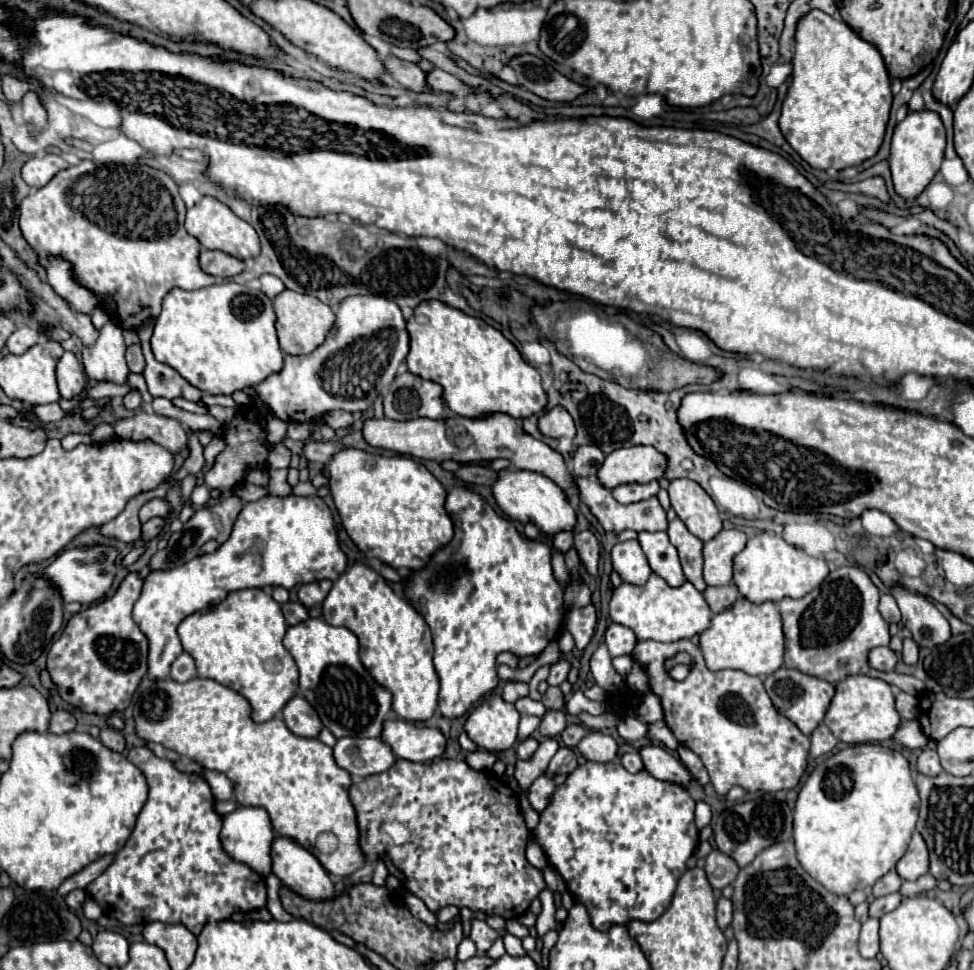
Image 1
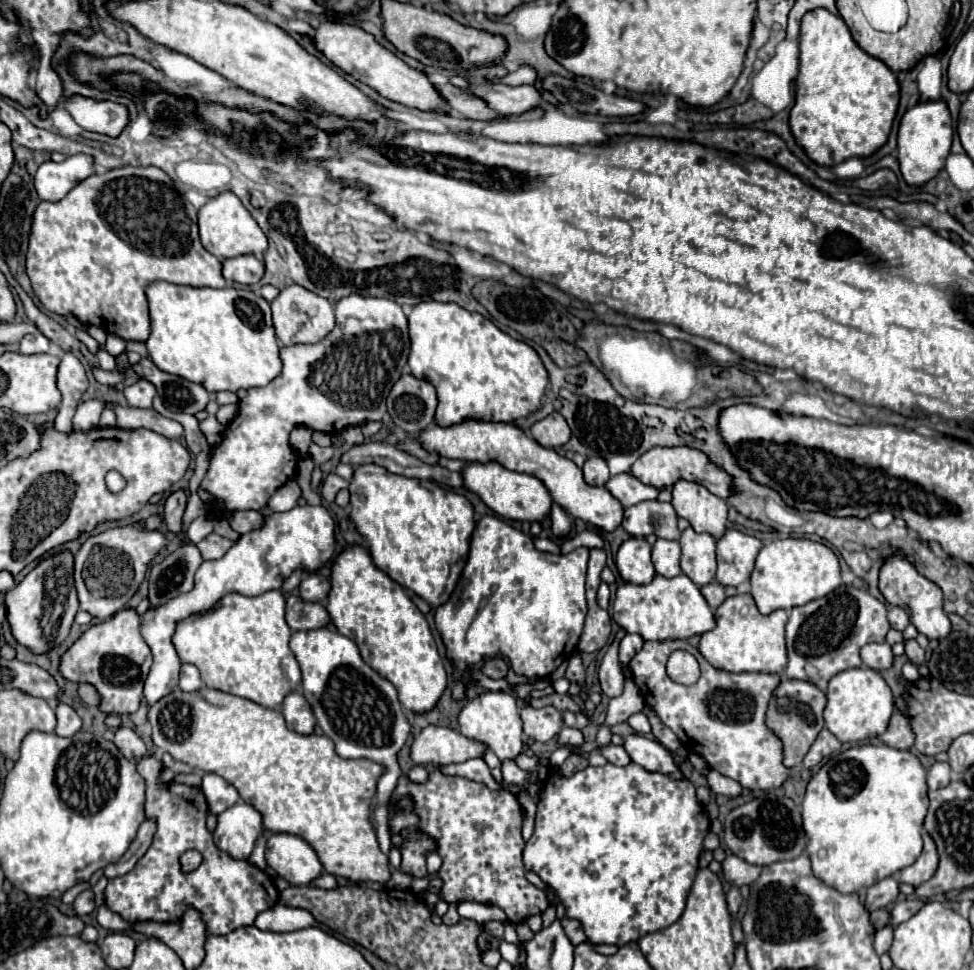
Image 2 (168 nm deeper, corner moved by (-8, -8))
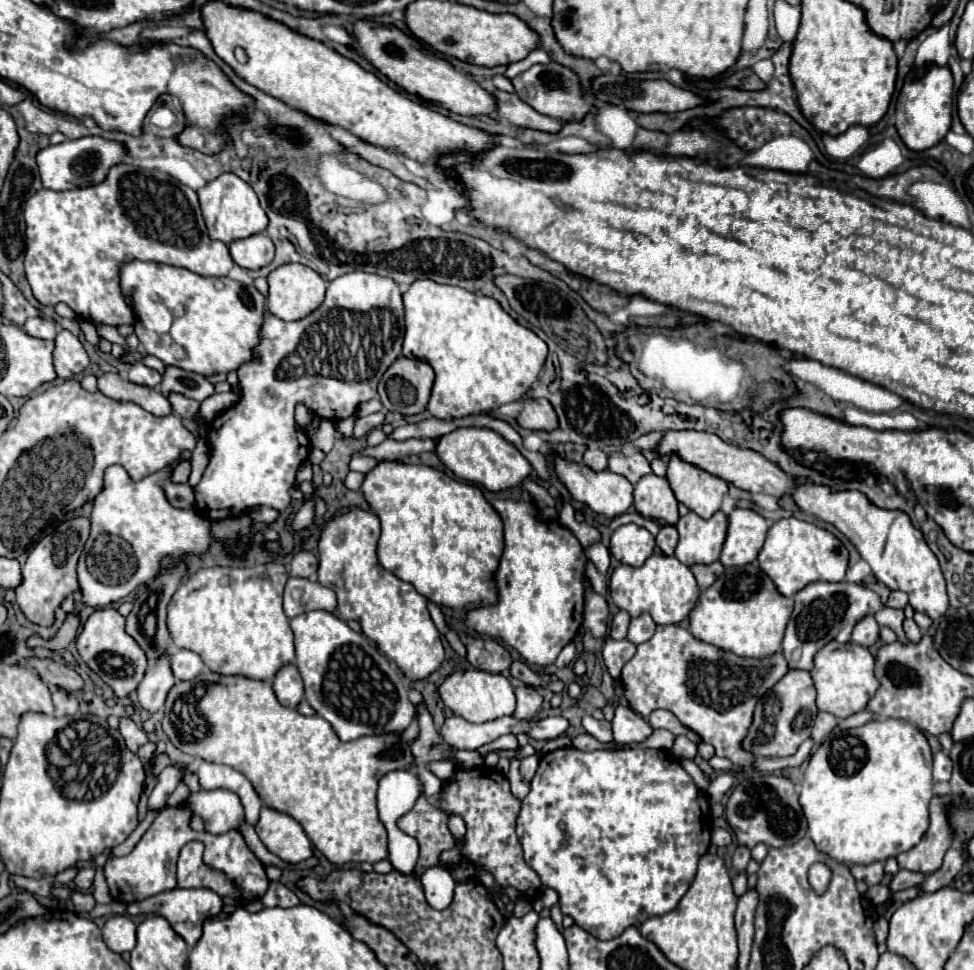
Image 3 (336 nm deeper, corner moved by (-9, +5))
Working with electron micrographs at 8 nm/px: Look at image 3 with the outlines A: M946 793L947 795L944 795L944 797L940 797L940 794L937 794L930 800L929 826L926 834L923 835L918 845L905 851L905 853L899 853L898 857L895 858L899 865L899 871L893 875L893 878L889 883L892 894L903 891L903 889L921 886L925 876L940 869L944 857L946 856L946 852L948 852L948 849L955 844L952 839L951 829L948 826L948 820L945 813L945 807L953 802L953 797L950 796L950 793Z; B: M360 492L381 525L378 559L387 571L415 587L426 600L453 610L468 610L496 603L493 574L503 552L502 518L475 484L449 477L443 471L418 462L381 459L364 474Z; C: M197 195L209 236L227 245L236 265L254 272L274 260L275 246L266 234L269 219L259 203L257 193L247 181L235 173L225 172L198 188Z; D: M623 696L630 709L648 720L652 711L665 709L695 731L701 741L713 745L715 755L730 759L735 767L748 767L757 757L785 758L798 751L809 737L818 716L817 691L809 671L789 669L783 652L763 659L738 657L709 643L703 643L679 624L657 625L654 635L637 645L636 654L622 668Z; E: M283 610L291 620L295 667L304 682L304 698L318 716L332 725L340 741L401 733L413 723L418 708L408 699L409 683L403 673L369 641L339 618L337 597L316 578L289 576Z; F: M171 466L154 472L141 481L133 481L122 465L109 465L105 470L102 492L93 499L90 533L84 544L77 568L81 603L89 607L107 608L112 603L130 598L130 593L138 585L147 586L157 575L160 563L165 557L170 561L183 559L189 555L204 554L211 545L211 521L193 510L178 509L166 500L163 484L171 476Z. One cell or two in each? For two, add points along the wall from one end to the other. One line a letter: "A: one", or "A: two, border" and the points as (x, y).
A: two, border (899, 870), (904, 868), (911, 871), (921, 871), (925, 875)
B: one
C: two, border (265, 232), (257, 232), (243, 238), (238, 238), (227, 245)
D: two, border (789, 670), (755, 704), (753, 717), (742, 741), (742, 746), (757, 756)
E: two, border (331, 612), (311, 609), (290, 619)
F: one

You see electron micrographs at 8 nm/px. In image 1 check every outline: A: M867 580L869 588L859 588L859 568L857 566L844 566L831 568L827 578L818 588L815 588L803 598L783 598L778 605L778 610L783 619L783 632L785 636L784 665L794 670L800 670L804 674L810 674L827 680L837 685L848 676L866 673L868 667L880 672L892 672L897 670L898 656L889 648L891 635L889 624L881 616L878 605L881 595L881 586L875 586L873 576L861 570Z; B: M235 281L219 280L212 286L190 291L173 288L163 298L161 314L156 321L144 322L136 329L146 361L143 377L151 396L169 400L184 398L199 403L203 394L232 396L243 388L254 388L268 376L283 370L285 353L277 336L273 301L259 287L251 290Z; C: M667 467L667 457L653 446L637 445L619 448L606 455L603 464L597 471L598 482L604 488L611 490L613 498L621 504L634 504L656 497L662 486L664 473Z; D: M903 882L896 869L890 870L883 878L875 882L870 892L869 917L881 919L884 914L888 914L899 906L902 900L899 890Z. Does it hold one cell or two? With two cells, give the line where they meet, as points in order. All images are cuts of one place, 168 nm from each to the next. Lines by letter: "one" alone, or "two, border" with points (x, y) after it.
A: two, border (888, 647), (883, 645), (875, 647), (868, 654), (869, 666)
B: two, border (155, 321), (149, 340), (154, 356), (159, 361), (173, 367), (192, 385), (204, 393)
C: two, border (660, 481), (652, 479), (646, 483), (624, 483), (617, 485), (611, 490)
D: two, border (898, 893), (893, 892), (871, 898)

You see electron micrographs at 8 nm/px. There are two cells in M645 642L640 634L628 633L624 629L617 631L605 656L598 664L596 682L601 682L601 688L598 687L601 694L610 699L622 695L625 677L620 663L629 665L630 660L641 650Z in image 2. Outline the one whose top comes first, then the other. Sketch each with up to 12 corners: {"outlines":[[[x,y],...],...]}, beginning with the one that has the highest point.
{"outlines":[[[617,631],[598,664],[598,690],[610,699],[624,691],[619,645],[627,633]],[[627,633],[620,639],[619,661],[630,660],[646,641],[640,634]]]}

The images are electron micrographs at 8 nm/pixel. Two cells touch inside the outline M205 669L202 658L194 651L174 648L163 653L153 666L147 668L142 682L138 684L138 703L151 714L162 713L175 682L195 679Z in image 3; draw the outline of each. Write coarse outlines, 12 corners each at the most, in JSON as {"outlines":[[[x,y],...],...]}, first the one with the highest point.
{"outlines":[[[170,651],[171,672],[177,680],[195,679],[206,669],[194,651]],[[170,651],[158,657],[138,684],[138,703],[162,713],[170,688]]]}

